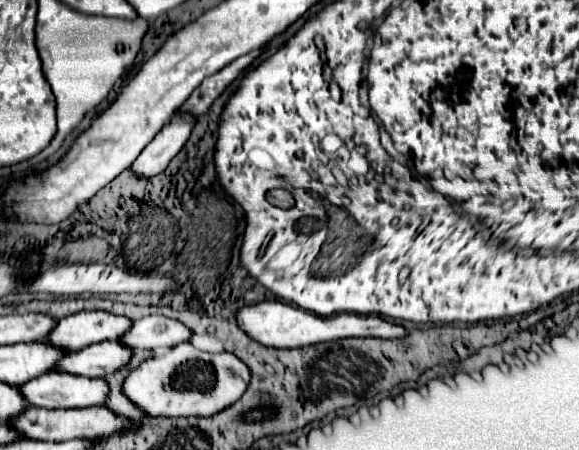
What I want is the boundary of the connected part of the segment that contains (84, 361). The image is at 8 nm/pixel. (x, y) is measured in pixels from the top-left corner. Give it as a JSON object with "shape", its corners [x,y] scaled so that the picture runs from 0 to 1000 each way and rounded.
{"shape":[[[176,758],[176,762],[166,762],[166,767],[152,767],[149,776],[117,784],[117,793],[107,793],[107,802],[100,802],[97,820],[90,820],[90,824],[142,833],[142,838],[180,838],[183,829],[197,829],[200,820],[218,811],[225,802],[225,793],[228,793],[228,780],[218,776],[211,762],[204,762],[204,758]]]}

